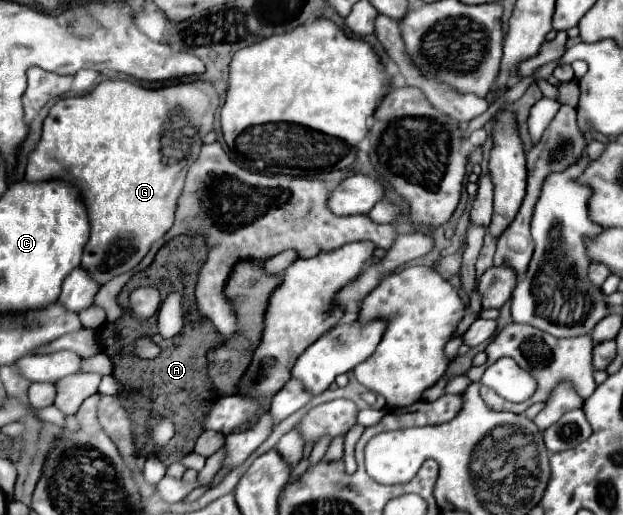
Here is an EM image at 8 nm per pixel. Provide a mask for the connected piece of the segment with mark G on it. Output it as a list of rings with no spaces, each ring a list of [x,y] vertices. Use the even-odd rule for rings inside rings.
[[[115,79],[101,81],[87,95],[59,99],[49,109],[49,115],[43,121],[41,139],[29,155],[25,177],[31,181],[43,181],[51,177],[75,181],[77,177],[77,187],[81,187],[91,223],[91,239],[85,247],[81,267],[87,267],[87,271],[91,271],[101,285],[139,265],[151,245],[171,229],[185,175],[191,163],[199,157],[199,149],[203,145],[201,139],[213,131],[213,115],[217,107],[219,97],[209,81],[179,83],[153,91],[133,81]],[[191,119],[197,121],[197,127],[191,123]],[[159,131],[163,131],[163,147],[159,147]],[[59,159],[69,159],[69,171]]]

